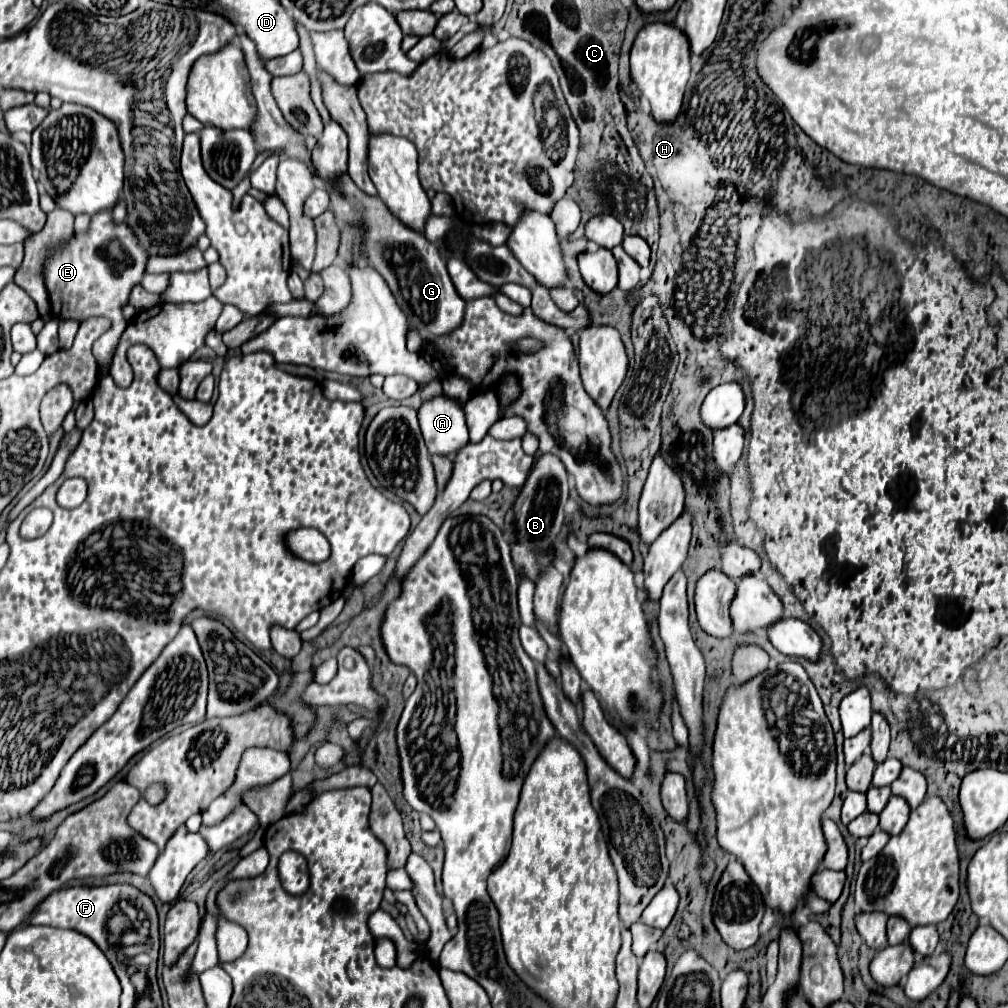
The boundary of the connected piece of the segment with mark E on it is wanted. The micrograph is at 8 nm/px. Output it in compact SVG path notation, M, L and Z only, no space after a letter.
M110 212L96 214L90 222L88 234L72 236L66 248L46 260L44 278L54 318L72 318L82 322L90 316L106 316L112 320L112 338L118 342L128 324L120 308L128 302L130 288L140 284L146 258L146 252L138 246L126 222L114 224Z

